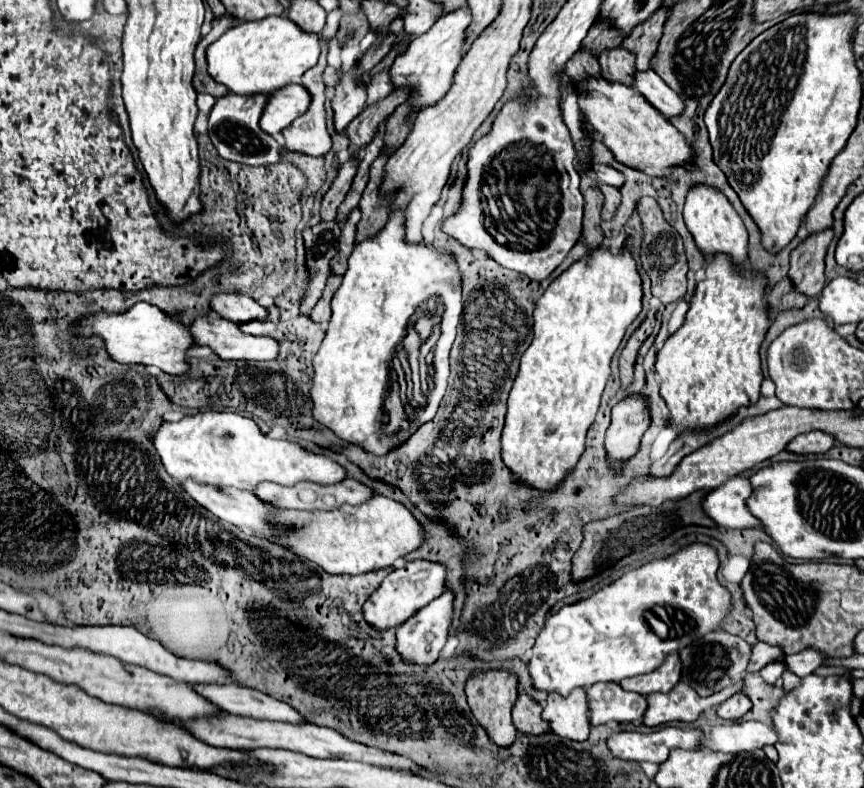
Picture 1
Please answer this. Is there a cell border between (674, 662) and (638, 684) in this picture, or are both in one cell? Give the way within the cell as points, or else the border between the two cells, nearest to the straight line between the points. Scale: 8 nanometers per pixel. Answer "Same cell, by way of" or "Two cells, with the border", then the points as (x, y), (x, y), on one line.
Same cell, by way of (663, 673)

